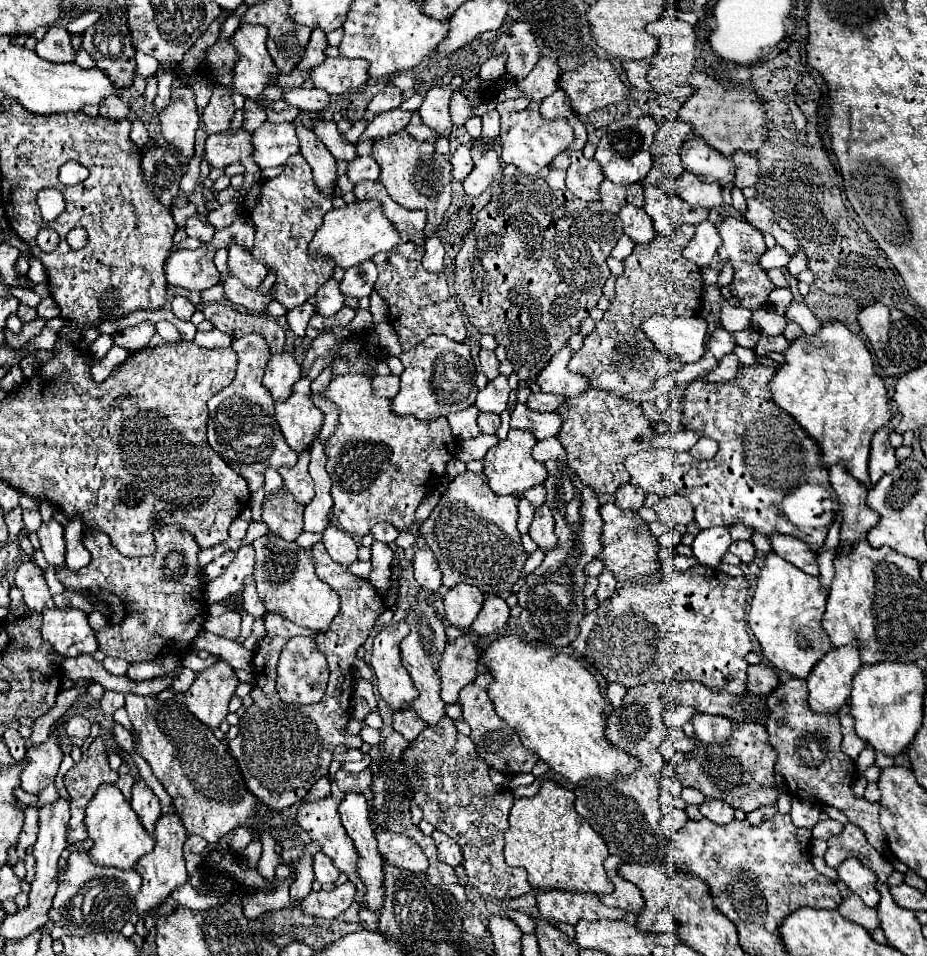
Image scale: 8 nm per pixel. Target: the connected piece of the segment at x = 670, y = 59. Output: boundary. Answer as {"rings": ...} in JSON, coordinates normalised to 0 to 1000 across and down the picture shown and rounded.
{"rings":[[[711,19],[702,25],[698,25],[698,33],[704,36],[711,44],[709,56],[702,63],[702,69],[698,73],[698,84],[704,90],[707,96],[711,98],[724,98],[726,103],[730,103],[732,107],[737,107],[739,103],[743,103],[748,98],[745,88],[741,86],[743,77],[748,75],[748,67],[750,67],[750,48],[752,48],[752,38],[745,25],[735,23],[735,21],[726,21],[726,19]]]}

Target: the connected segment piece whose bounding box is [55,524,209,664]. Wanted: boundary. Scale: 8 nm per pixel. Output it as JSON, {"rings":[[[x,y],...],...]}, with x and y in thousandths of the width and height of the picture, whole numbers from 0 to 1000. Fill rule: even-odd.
{"rings":[[[174,548],[172,552],[167,552],[167,584],[152,586],[139,586],[135,582],[128,582],[126,575],[120,571],[120,565],[115,565],[111,556],[92,554],[87,567],[100,582],[98,590],[83,598],[74,596],[72,592],[59,594],[59,598],[70,617],[96,619],[105,630],[118,636],[115,657],[102,661],[107,680],[113,686],[133,688],[139,695],[169,690],[172,686],[178,686],[182,682],[202,682],[210,665],[219,659],[219,649],[225,644],[225,632],[219,628],[219,592],[215,592],[213,588],[213,579],[217,573],[210,569],[206,556]],[[184,575],[193,575],[202,584],[200,603],[191,611],[184,607],[176,607],[176,582]]]}

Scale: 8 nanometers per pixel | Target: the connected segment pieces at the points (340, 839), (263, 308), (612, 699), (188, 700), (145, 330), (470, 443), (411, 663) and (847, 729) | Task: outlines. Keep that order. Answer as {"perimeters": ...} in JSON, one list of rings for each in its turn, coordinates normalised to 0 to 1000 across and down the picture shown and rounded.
{"perimeters":[[[[359,820],[357,831],[355,831],[353,835],[342,837],[342,839],[327,839],[327,841],[323,843],[323,847],[320,847],[320,860],[335,872],[335,877],[338,877],[340,881],[346,883],[346,891],[353,893],[353,895],[359,900],[361,908],[368,910],[368,912],[372,912],[372,914],[376,914],[376,921],[385,927],[383,941],[385,941],[385,946],[389,948],[389,954],[387,954],[387,958],[389,958],[389,969],[392,969],[394,973],[407,973],[409,956],[407,956],[407,954],[400,954],[400,952],[396,952],[396,950],[392,948],[394,929],[392,929],[389,921],[385,918],[385,908],[383,908],[387,895],[385,895],[385,889],[383,889],[383,885],[381,885],[381,879],[374,874],[374,870],[372,870],[372,866],[370,866],[370,862],[368,862],[368,858],[366,858],[366,849],[364,849],[366,837],[370,837],[370,828],[364,824],[364,820]]],[[[254,289],[243,291],[241,301],[243,301],[247,316],[251,316],[260,322],[266,322],[271,326],[277,326],[277,328],[288,328],[288,318],[294,314],[294,301],[286,308],[279,308],[277,303],[264,301],[258,293],[254,293]]],[[[657,715],[655,718],[655,732],[657,732],[657,736],[661,738],[661,741],[666,741],[668,738],[668,734],[672,732],[672,728],[674,728],[674,720],[670,718],[670,715]]],[[[243,690],[215,703],[204,724],[200,724],[200,738],[204,745],[223,757],[225,762],[236,762],[245,749],[245,736],[258,715],[254,701],[243,695]]],[[[152,337],[143,343],[131,345],[128,351],[122,351],[122,362],[131,362],[137,366],[154,364],[165,349],[167,349],[167,339],[165,337]]],[[[519,454],[510,460],[504,460],[504,462],[497,462],[495,464],[495,473],[493,473],[493,479],[497,483],[508,483],[508,481],[519,481],[525,471],[536,462],[536,456],[525,456],[525,454]]],[[[446,628],[439,638],[437,651],[441,653],[443,661],[433,669],[433,690],[452,724],[452,730],[441,741],[448,743],[461,757],[469,757],[480,749],[480,736],[474,730],[474,707],[471,707],[474,690],[480,680],[480,655],[471,646],[467,634],[461,628]]],[[[912,736],[909,741],[905,741],[903,747],[905,747],[907,759],[909,759],[909,776],[907,776],[907,782],[909,782],[909,787],[918,795],[922,795],[929,789],[929,785],[933,782],[933,776],[924,770],[922,762],[920,762],[920,749],[916,747],[916,736]]]]}

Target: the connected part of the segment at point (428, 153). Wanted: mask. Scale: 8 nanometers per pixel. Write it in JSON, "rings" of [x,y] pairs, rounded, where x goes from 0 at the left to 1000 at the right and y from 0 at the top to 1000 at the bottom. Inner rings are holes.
{"rings":[[[437,138],[417,142],[402,151],[402,165],[411,176],[409,188],[415,192],[420,205],[439,220],[458,220],[461,236],[458,251],[465,249],[476,236],[478,224],[487,213],[487,172],[480,163],[469,159],[465,149],[450,149]]]}

